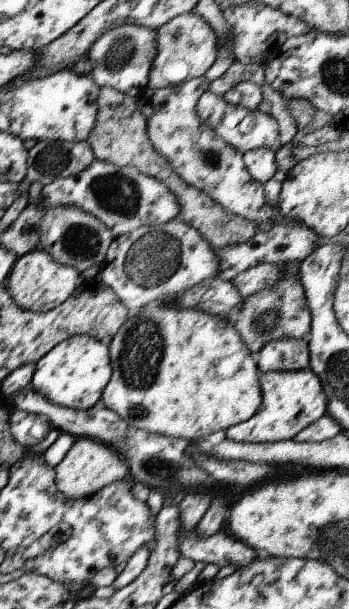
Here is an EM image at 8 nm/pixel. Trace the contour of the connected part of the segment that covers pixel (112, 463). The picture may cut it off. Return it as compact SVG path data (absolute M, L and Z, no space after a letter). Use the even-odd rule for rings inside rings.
M77 438L66 457L54 470L58 491L71 500L87 498L97 493L98 489L130 476L127 459L122 453L91 438Z

